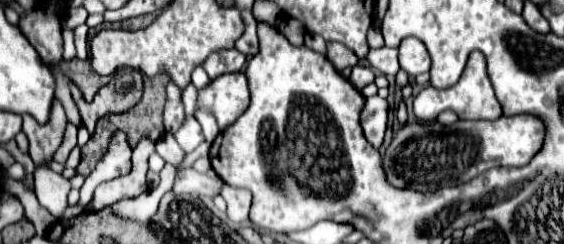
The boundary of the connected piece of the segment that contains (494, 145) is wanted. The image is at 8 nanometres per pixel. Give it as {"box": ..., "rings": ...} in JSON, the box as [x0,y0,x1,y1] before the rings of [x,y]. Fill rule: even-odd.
{"box":[382,115,544,193],"rings":[[[532,115],[500,117],[496,121],[458,121],[446,127],[432,123],[406,123],[392,139],[382,155],[386,179],[396,189],[414,189],[420,193],[438,191],[442,187],[462,185],[492,167],[522,167],[540,151],[544,125]]]}

